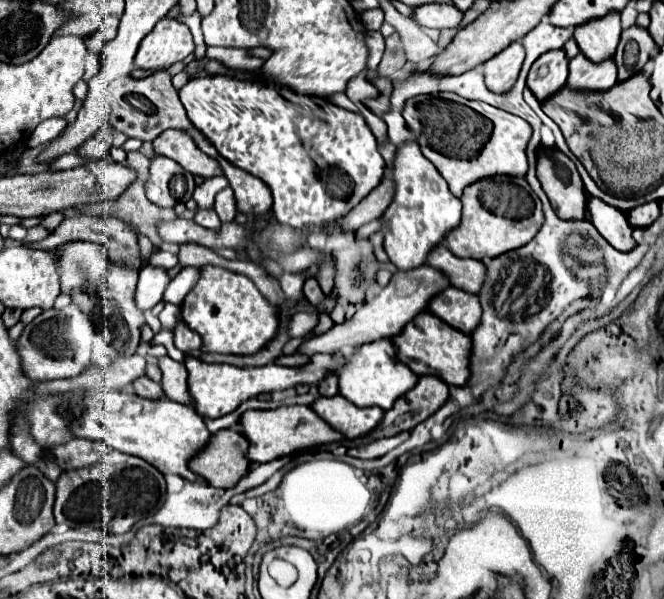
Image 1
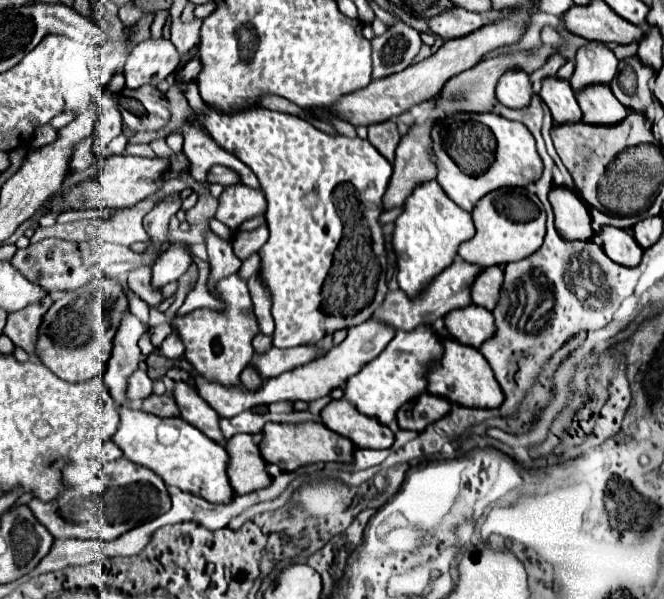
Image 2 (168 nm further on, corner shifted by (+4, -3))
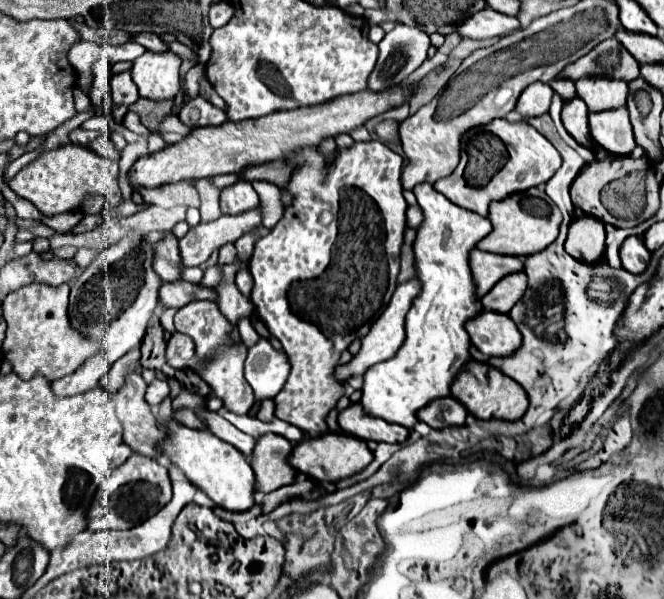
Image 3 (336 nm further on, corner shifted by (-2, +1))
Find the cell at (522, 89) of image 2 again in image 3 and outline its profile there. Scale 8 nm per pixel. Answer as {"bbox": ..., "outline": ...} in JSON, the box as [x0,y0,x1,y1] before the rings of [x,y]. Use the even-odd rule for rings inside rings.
{"bbox":[515,82,553,120],"outline":[[[535,82],[523,90],[523,94],[517,100],[515,110],[523,116],[523,120],[537,118],[537,116],[543,116],[545,112],[549,112],[551,98],[553,98],[553,90],[549,88],[549,84]]]}

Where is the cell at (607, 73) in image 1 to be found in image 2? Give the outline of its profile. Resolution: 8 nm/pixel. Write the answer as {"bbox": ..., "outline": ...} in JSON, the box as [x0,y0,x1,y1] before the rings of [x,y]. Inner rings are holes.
{"bbox":[575,84,627,124],"outline":[[[591,84],[575,92],[575,96],[587,124],[617,124],[627,116],[627,108],[613,96],[607,84]]]}

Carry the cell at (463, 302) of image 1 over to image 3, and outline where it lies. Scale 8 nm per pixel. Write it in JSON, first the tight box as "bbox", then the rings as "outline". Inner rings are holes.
{"bbox":[467,310,521,358],"outline":[[[485,310],[477,320],[467,322],[467,332],[471,342],[489,358],[511,356],[521,348],[521,332],[507,314]]]}

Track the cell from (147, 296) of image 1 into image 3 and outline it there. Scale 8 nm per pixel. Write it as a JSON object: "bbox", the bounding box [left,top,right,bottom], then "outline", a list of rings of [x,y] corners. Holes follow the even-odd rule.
{"bbox":[179,208,261,266],"outline":[[[261,208],[247,210],[239,216],[221,216],[213,222],[191,228],[181,240],[179,250],[185,266],[201,266],[213,250],[237,242],[243,234],[261,226]]]}

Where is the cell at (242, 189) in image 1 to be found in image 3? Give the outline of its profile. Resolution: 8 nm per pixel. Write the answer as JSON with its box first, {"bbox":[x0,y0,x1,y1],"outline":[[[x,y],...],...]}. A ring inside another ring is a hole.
{"bbox":[221,180,259,214],"outline":[[[241,180],[233,186],[221,190],[221,212],[223,214],[241,214],[259,206],[259,196],[253,190],[251,182]]]}

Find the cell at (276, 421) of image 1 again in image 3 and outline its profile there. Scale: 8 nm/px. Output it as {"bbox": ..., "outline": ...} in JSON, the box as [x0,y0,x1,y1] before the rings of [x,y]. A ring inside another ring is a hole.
{"bbox":[291,432,373,482],"outline":[[[327,432],[317,438],[305,436],[291,454],[291,464],[295,470],[315,478],[317,482],[339,482],[343,478],[349,478],[353,474],[359,474],[373,462],[373,452],[369,450],[365,440],[359,440],[351,434],[335,434]]]}

